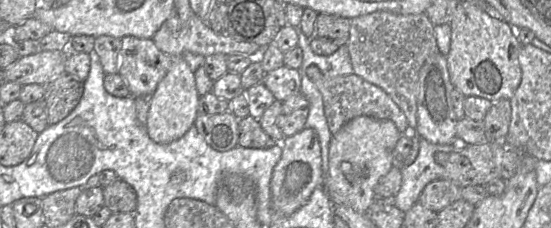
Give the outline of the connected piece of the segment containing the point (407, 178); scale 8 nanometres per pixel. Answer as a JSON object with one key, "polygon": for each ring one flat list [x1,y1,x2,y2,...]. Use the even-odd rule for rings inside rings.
{"polygon":[[421,137,416,160,411,165,401,168,402,184,394,197,394,206,406,212,416,204,425,186,441,179,443,174,444,168,435,161,435,154,453,151,458,150,454,150,451,145,434,144]]}

